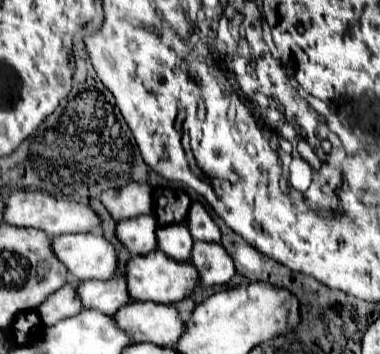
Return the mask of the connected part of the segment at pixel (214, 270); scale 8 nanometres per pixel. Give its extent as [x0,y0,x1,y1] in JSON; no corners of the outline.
[189,242,235,288]

